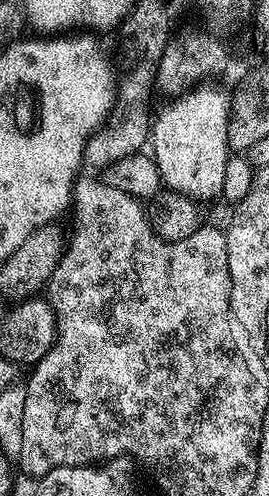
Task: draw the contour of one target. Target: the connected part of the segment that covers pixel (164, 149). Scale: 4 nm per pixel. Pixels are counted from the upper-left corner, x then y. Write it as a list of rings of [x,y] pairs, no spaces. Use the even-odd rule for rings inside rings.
[[[196,91],[194,94],[178,97],[177,102],[171,102],[167,109],[163,112],[163,120],[156,119],[153,124],[153,141],[155,140],[155,149],[153,155],[157,166],[161,169],[161,180],[164,185],[169,186],[172,192],[181,192],[191,197],[196,202],[204,202],[203,200],[211,200],[214,196],[218,197],[221,193],[221,182],[225,182],[225,162],[229,155],[227,147],[227,113],[229,111],[229,100],[226,95],[218,96],[215,92]]]

